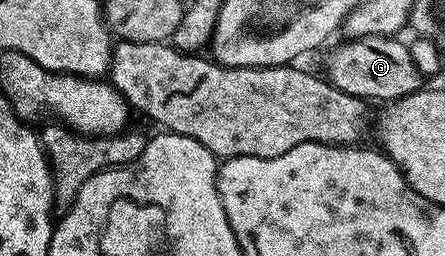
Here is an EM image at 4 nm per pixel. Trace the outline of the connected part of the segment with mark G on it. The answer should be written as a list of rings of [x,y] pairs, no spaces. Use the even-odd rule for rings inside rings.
[[[391,36],[356,38],[337,47],[327,58],[328,81],[349,95],[368,101],[395,101],[422,89],[425,78],[412,62],[410,47]]]

